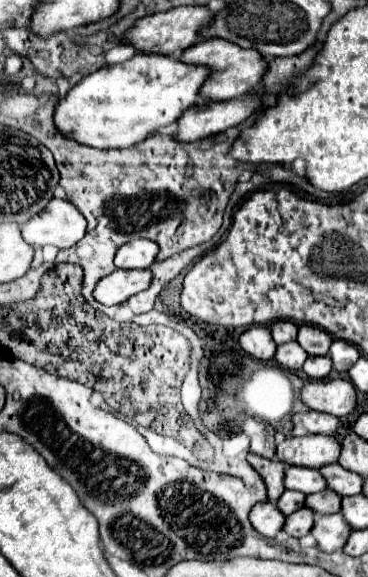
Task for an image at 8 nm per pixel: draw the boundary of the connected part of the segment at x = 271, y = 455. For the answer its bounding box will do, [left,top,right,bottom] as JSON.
[242,417,276,459]

